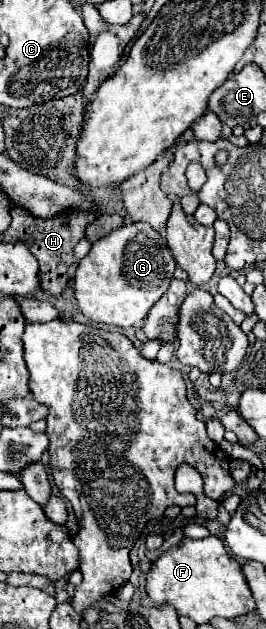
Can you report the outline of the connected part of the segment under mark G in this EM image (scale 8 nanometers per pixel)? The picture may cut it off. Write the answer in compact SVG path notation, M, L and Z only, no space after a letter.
M144 221L126 223L118 231L96 241L90 253L78 263L74 277L74 297L80 311L96 323L130 329L140 323L150 307L166 293L176 261L160 233Z

